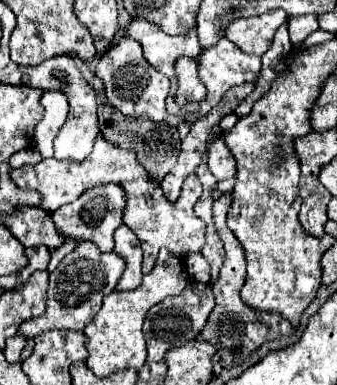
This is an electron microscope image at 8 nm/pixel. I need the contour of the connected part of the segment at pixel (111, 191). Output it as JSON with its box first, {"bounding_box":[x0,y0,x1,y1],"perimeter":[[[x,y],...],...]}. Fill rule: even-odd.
{"bounding_box":[51,183,127,251],"perimeter":[[[115,183],[95,185],[93,189],[87,189],[77,201],[59,207],[55,213],[51,213],[51,217],[61,235],[73,237],[73,239],[89,239],[89,241],[97,243],[101,247],[101,251],[111,251],[115,245],[113,233],[115,233],[115,229],[119,229],[123,225],[121,217],[125,211],[125,201],[127,201],[127,197],[125,197],[123,187],[119,187]]]}

